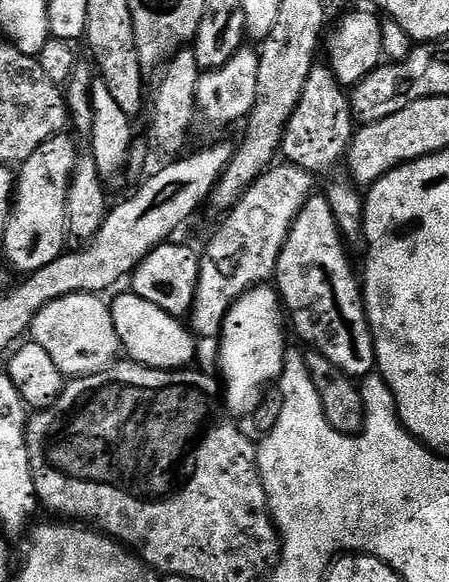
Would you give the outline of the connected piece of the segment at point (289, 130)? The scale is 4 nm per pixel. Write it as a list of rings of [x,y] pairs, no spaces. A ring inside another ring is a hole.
[[[317,63],[312,66],[302,99],[284,128],[280,153],[287,164],[302,167],[307,173],[328,173],[345,160],[355,130],[349,94],[333,75],[330,65]]]

